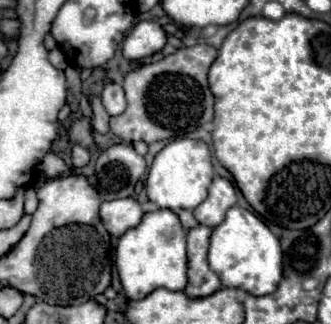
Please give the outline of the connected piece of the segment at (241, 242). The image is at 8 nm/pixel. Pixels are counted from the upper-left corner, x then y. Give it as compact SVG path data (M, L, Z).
M231 207L221 225L213 229L209 265L225 287L237 287L251 295L269 295L283 279L283 251L271 229L249 209Z

